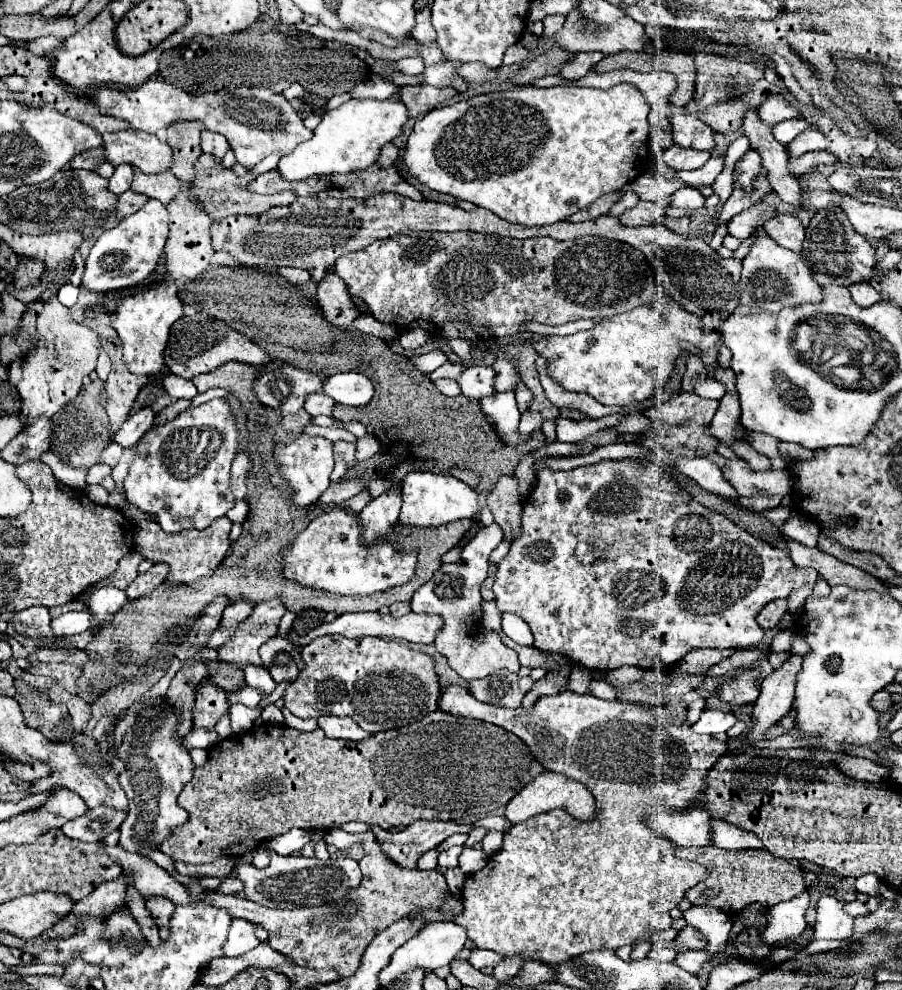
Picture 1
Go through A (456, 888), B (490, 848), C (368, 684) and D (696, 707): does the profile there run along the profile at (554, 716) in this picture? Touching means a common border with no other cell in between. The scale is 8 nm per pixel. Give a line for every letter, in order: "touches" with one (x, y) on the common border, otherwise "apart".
A: touches (463, 886)
B: touches (501, 847)
C: touches (438, 697)
D: touches (685, 718)

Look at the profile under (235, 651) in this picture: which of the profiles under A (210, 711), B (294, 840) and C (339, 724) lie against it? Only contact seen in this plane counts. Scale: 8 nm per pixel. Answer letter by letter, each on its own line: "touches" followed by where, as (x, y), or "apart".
A: apart
B: apart
C: apart

